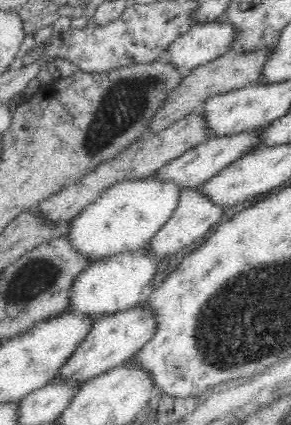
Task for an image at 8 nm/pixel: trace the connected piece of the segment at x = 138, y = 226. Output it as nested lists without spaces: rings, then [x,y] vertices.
[[[153,176],[120,182],[110,186],[70,219],[64,236],[73,252],[84,256],[89,262],[144,249],[148,240],[175,210],[180,191],[178,186],[161,182]]]

